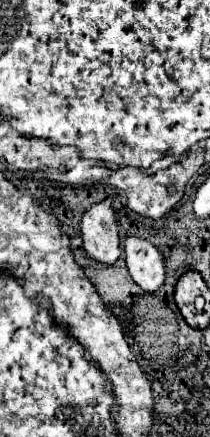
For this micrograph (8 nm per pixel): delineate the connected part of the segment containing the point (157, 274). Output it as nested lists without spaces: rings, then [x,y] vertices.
[[[126,236],[124,252],[132,280],[144,292],[156,292],[164,284],[164,256],[148,240],[136,236]]]

